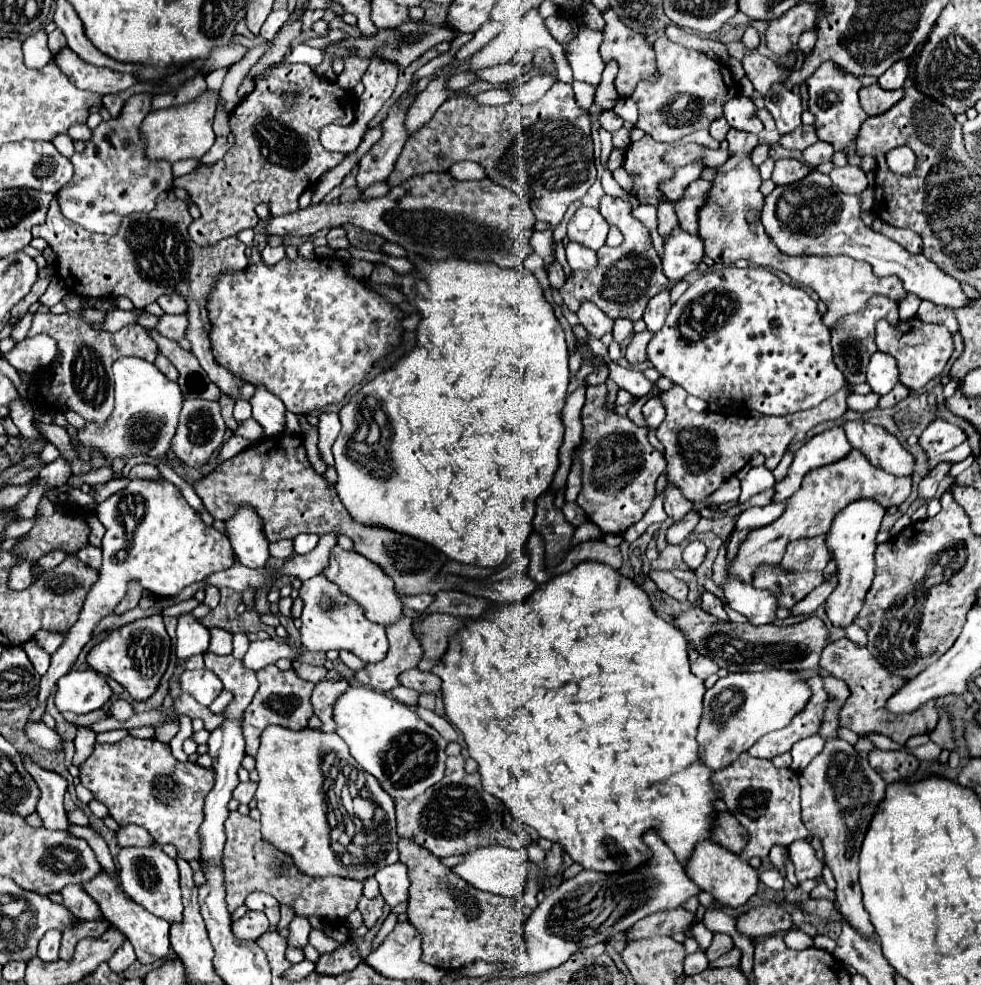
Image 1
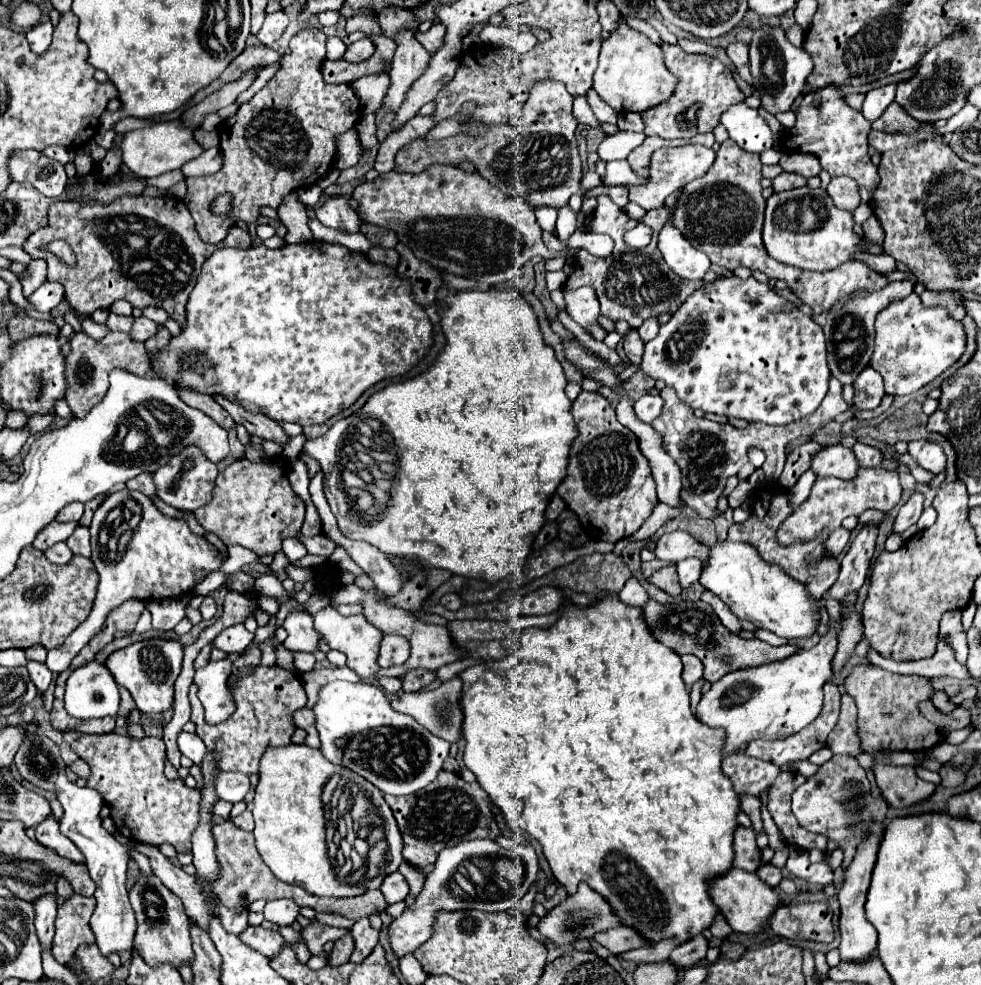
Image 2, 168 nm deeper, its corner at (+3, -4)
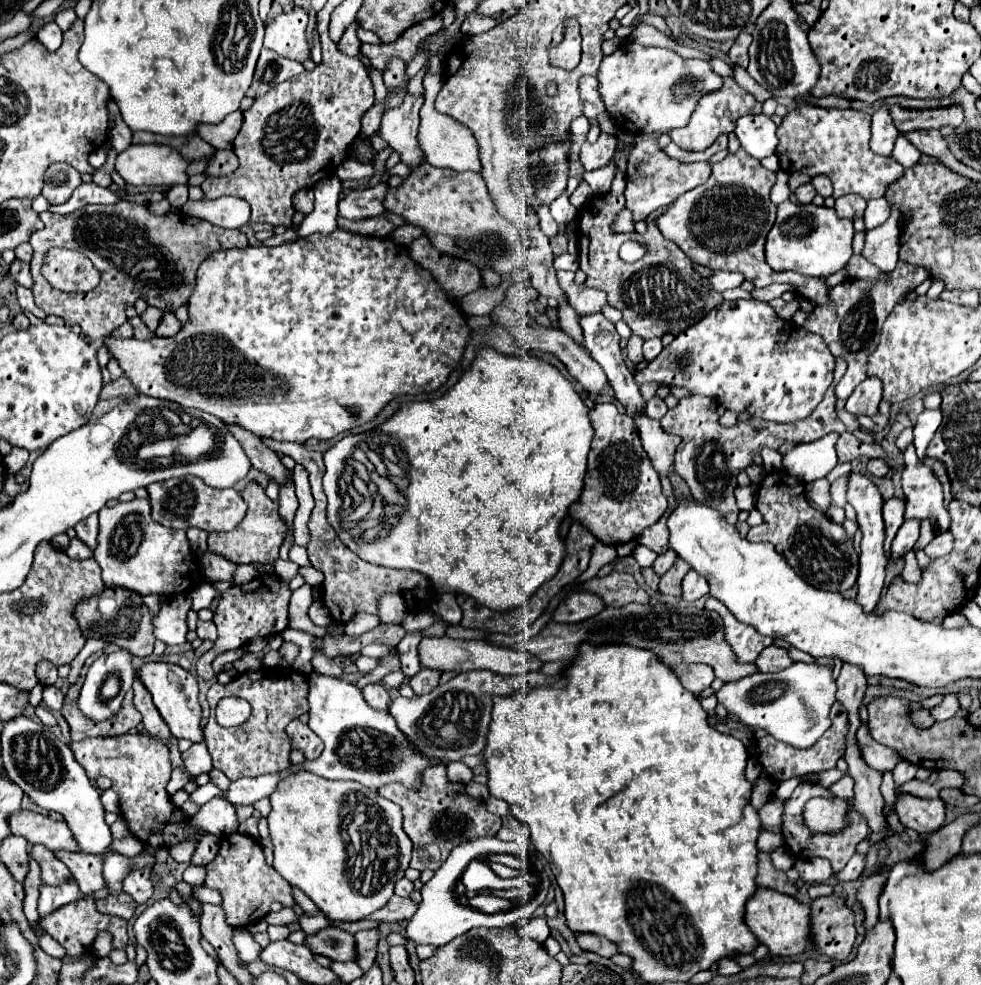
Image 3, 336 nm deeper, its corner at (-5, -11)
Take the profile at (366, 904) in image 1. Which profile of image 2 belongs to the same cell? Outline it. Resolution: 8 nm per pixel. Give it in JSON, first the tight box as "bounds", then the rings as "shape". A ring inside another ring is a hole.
{"bounds":[350,918,378,964],"shape":[[[360,918],[356,920],[356,924],[352,926],[352,936],[354,936],[354,942],[356,942],[356,950],[350,958],[350,962],[354,964],[360,964],[364,958],[368,958],[368,954],[374,950],[374,946],[378,944],[378,932],[370,926],[368,918]]]}

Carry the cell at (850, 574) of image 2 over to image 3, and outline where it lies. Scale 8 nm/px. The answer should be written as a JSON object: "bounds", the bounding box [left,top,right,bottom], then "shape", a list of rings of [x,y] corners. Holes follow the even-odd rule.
{"bounds":[882,497,904,559],"shape":[[[892,497],[884,503],[884,509],[882,509],[882,517],[884,517],[884,527],[886,527],[886,539],[884,539],[884,553],[886,553],[886,559],[890,559],[890,545],[892,545],[892,539],[896,535],[896,531],[900,529],[902,521],[904,521],[904,501]]]}

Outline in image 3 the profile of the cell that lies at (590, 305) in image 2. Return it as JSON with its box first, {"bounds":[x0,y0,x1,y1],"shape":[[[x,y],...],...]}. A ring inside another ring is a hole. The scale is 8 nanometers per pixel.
{"bounds":[558,271,606,317],"shape":[[[558,271],[558,283],[564,291],[568,305],[576,311],[578,317],[598,313],[606,305],[606,295],[600,289],[586,289],[584,285],[574,285],[572,271]]]}

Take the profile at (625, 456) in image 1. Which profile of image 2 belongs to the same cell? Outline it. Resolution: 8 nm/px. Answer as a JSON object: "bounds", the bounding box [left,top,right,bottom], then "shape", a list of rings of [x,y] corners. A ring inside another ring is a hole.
{"bounds":[558,392,658,542],"shape":[[[580,392],[580,396],[574,400],[572,416],[576,420],[580,436],[572,444],[568,474],[566,474],[564,482],[558,486],[558,496],[578,516],[580,526],[590,540],[618,542],[622,538],[628,538],[644,524],[644,520],[652,514],[654,506],[658,504],[656,482],[652,480],[648,462],[644,460],[644,456],[640,456],[636,436],[632,436],[632,432],[616,420],[614,408],[608,404],[608,400],[602,394]]]}

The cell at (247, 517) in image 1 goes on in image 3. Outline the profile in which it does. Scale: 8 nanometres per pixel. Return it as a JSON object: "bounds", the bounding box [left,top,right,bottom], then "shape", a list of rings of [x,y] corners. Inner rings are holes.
{"bounds":[312,639,342,677],"shape":[[[316,639],[314,641],[314,655],[312,655],[312,667],[314,667],[314,671],[324,673],[324,675],[334,675],[334,677],[342,675],[342,669],[330,657],[326,657],[320,651],[320,645],[322,645],[322,639]]]}

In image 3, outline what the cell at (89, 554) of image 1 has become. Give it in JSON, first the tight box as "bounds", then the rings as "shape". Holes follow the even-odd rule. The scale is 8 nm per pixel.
{"bounds":[76,515,98,549],"shape":[[[90,515],[88,519],[84,519],[84,523],[78,523],[76,527],[76,537],[88,545],[90,549],[96,549],[96,537],[98,537],[98,515]]]}

